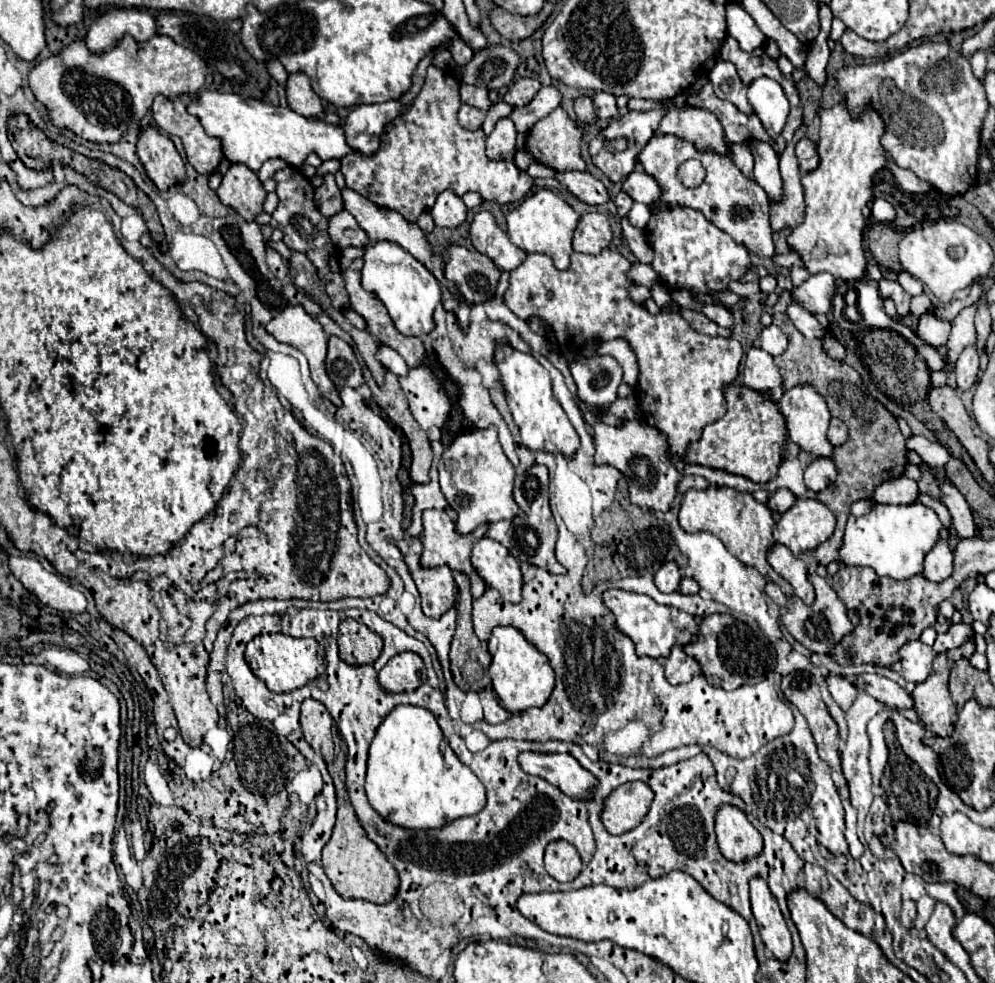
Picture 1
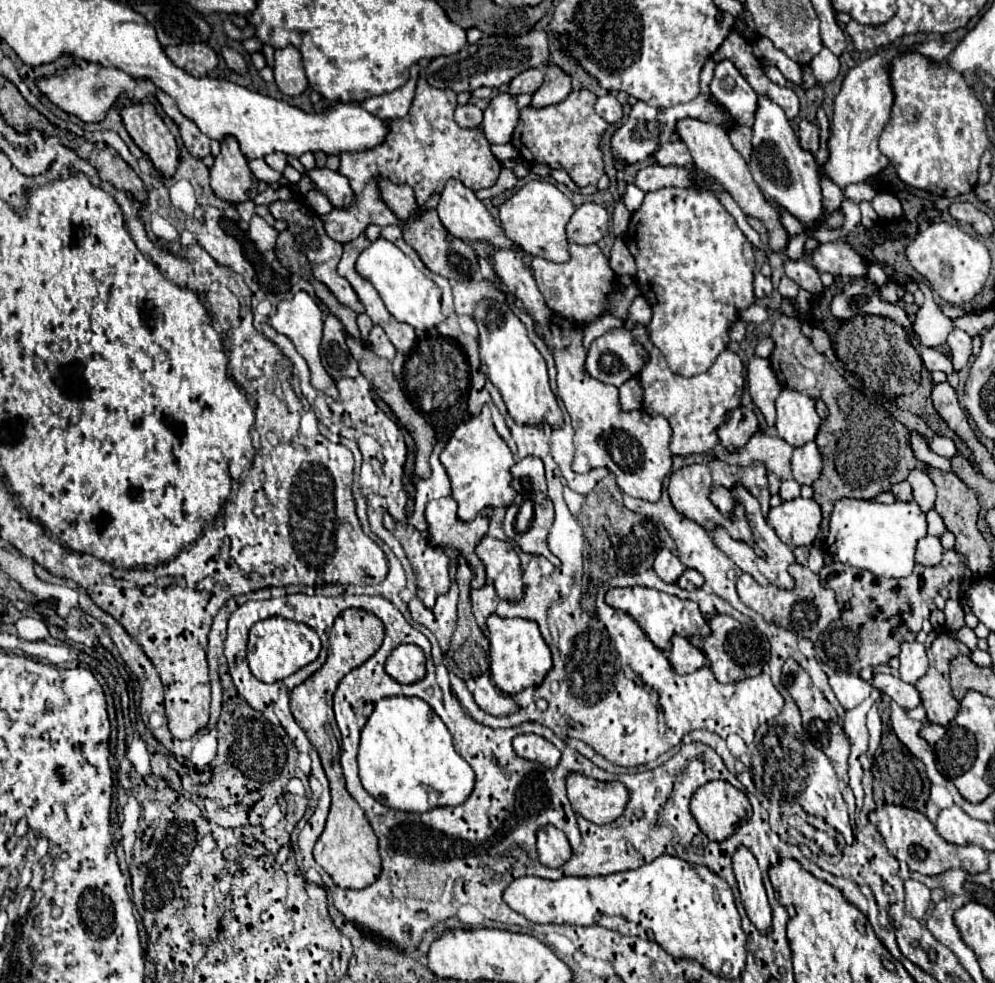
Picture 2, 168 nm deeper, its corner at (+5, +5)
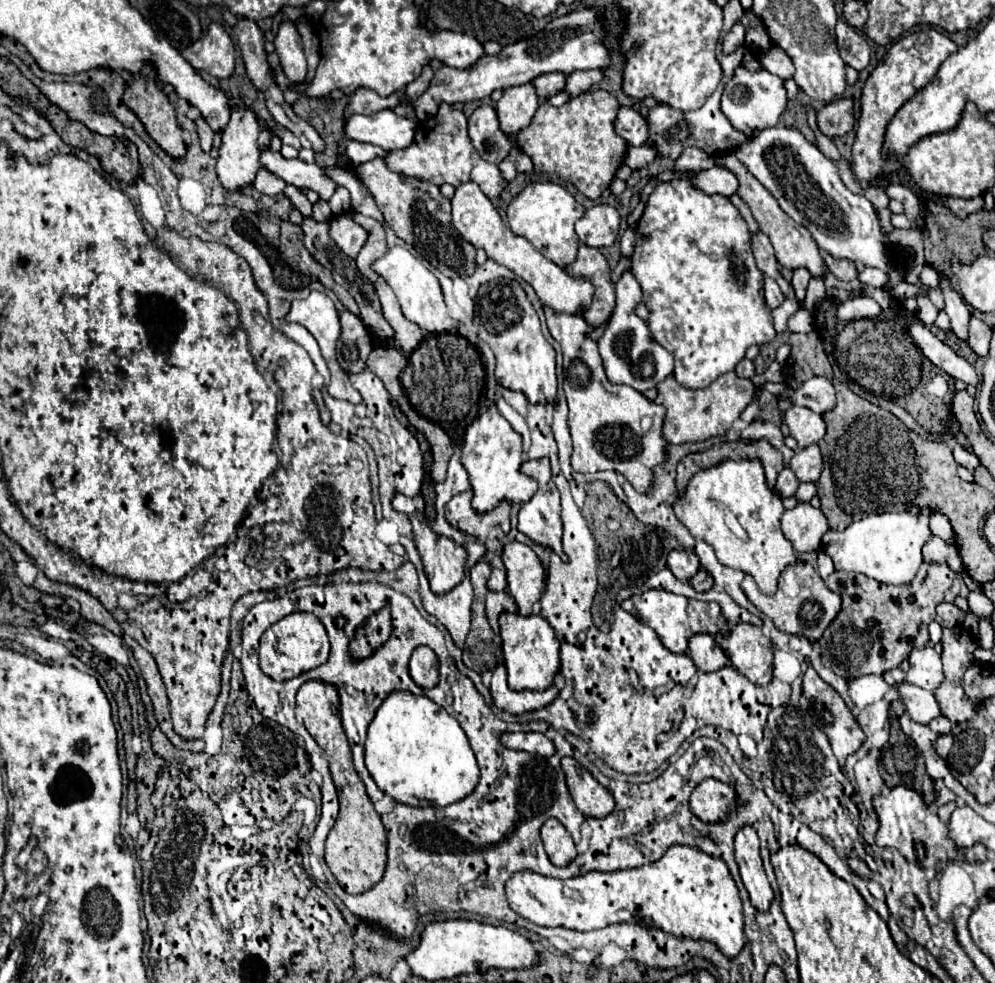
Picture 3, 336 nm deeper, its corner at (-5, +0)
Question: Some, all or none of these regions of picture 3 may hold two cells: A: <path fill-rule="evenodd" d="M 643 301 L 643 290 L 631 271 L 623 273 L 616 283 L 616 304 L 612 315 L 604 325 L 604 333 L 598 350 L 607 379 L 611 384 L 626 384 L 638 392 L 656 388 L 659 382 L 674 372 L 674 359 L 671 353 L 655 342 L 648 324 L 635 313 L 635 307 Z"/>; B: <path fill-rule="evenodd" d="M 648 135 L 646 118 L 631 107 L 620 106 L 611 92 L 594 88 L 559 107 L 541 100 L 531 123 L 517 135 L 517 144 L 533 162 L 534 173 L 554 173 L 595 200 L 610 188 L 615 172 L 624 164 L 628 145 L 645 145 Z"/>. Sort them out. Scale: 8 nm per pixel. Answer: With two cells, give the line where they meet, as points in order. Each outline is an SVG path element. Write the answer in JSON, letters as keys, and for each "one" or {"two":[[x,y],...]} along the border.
{"A":"one","B":{"two":[[620,106],[613,121],[613,129],[628,144]]}}

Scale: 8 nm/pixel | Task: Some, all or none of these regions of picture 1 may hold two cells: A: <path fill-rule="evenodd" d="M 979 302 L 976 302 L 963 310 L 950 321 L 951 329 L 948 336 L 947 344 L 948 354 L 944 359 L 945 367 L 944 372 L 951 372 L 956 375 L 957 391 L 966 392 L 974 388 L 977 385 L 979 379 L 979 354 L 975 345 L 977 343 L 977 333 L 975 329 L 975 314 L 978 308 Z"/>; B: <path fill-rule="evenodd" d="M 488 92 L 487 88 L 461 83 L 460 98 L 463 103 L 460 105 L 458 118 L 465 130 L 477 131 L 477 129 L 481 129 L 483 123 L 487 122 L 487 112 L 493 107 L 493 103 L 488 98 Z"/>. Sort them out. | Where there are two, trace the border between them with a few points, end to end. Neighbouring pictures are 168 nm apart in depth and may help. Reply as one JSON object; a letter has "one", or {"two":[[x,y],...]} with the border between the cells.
{"A":{"two":[[974,347],[967,347],[957,357],[953,369]]},"B":{"two":[[463,103],[465,102],[477,107],[486,116]]}}

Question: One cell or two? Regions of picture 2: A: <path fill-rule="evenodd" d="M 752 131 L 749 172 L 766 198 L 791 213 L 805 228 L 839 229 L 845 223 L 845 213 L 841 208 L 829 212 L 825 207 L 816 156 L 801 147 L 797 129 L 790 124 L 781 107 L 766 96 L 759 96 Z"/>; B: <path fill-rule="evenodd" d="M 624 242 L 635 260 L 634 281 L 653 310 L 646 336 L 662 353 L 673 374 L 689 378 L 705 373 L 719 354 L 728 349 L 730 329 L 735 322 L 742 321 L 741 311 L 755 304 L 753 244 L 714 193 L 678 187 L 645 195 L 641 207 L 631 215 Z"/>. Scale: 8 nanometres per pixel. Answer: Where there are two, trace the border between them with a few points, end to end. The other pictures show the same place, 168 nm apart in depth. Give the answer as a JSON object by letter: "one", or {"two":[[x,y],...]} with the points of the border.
{"A":"one","B":"one"}

